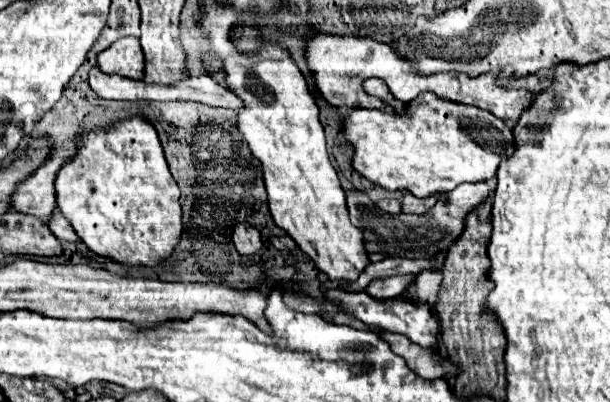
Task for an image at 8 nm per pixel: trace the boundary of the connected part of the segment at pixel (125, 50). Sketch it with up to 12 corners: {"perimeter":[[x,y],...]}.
{"perimeter":[[123,37],[97,55],[107,75],[143,79],[137,37]]}

